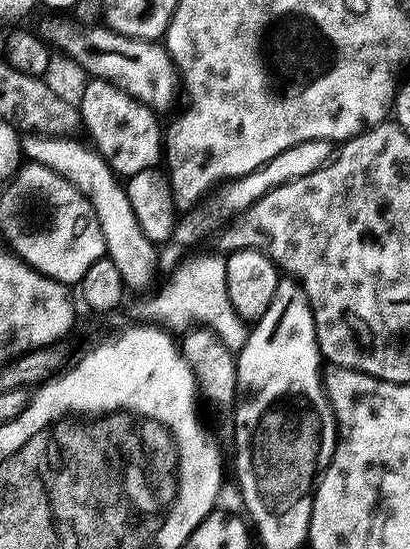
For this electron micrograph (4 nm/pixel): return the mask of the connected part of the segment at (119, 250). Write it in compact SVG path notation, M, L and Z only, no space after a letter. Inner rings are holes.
M27 134L21 140L21 152L28 161L44 164L59 176L65 177L70 184L79 189L93 206L97 214L97 222L101 226L101 234L107 243L106 255L123 279L124 285L131 288L147 288L155 280L156 245L151 243L145 234L141 234L141 226L137 226L137 218L133 214L133 206L129 206L126 187L120 177L112 172L106 160L86 143L78 144L75 140L47 140L43 134Z

